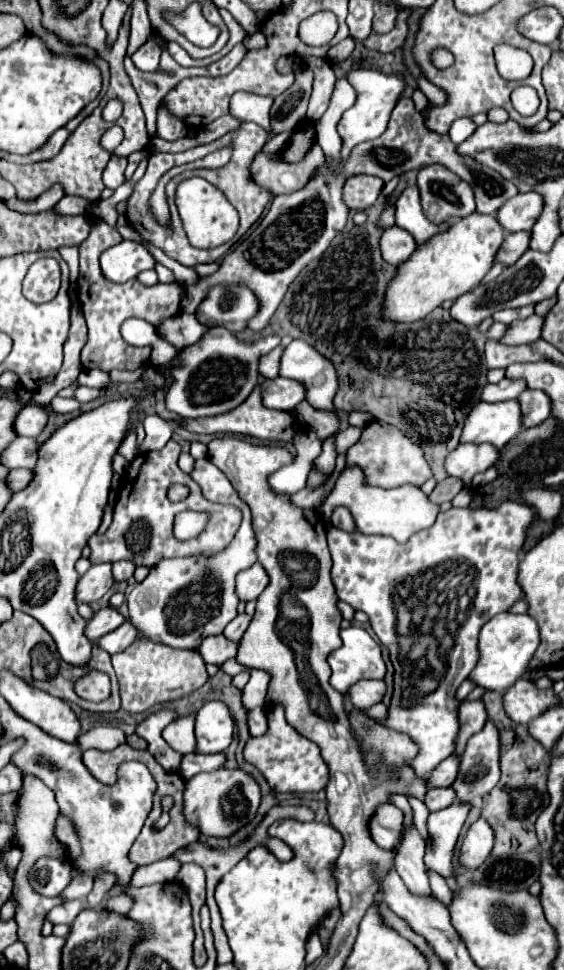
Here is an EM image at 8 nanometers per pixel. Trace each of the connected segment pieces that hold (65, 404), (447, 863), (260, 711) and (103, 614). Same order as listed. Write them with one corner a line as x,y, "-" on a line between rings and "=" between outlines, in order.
54,396
54,400
50,402
50,406
56,410
56,412
74,412
78,410
82,404
74,398
62,398
62,396
=
454,802
452,806
432,812
428,816
428,832
430,832
430,850
424,856
424,864
434,872
442,874
446,880
454,878
454,848
460,836
460,830
470,814
472,804
=
264,706
254,708
254,710
248,712
248,728
250,728
250,736
264,736
268,732
=
108,606
108,608
102,608
102,610
98,610
98,612
94,614
94,618
88,622
84,634
88,636
88,640
98,640
98,638
102,638
104,634
116,630
116,628
118,628
120,624
124,624
124,622
126,622
126,618
124,618
116,608

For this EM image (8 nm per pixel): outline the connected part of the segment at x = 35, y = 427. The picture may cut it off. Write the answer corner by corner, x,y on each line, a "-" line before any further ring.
28,404
26,408
20,410
16,422
14,422
14,428
16,428
16,434
18,436
38,436
44,426
48,424
48,412
38,406
38,404

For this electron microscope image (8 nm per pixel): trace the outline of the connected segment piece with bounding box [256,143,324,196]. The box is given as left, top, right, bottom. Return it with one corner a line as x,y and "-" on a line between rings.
314,143
300,164
284,164
276,160
276,152
260,152
256,156
256,162
256,184
270,188
270,192
278,196
290,194
306,186
312,172
320,168
320,164
324,162
324,152
317,143

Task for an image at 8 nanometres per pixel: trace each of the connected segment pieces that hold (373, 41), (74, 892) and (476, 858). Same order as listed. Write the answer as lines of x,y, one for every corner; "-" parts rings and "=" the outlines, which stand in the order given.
410,8
398,10
396,24
394,24
392,32
388,32
388,34
376,34
376,32
372,32
362,42
364,48
376,50
376,52
382,52
382,54
388,54
388,52
394,52
394,50
402,48
404,42
406,42
406,38
408,38
408,18
410,18
410,14
412,14
=
82,874
82,876
74,876
74,880
70,882
70,886
60,894
64,900
74,900
74,898
86,898
92,890
92,878
=
480,818
478,822
474,822
464,838
462,844
462,852
460,852
460,860
470,868
476,870
480,864
484,864
484,860
492,854
492,844
494,844
494,832
490,828
490,824

